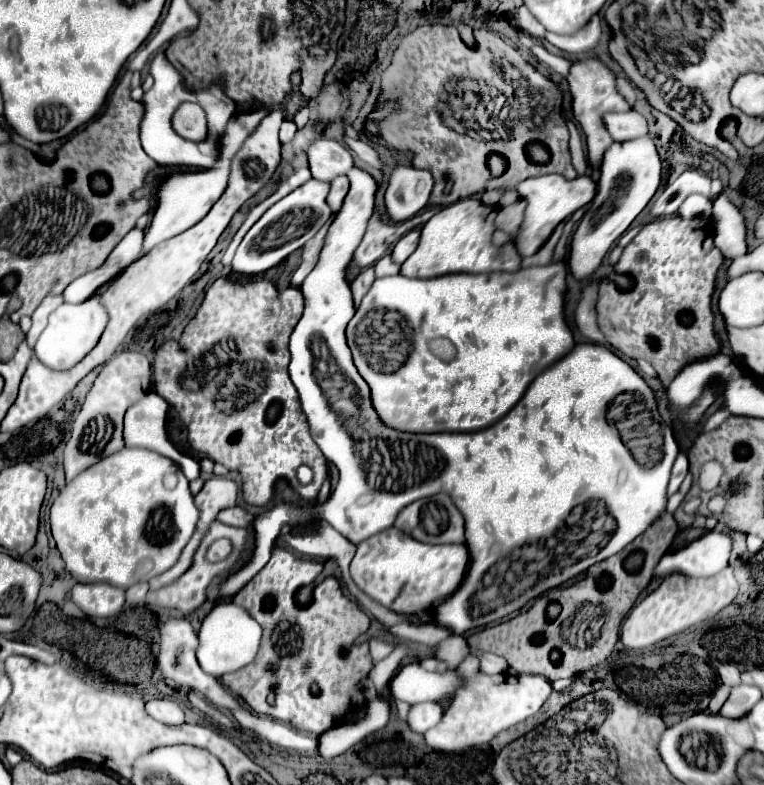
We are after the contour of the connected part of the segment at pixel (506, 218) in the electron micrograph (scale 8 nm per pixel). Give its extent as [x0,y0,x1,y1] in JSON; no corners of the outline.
[495,199,525,235]

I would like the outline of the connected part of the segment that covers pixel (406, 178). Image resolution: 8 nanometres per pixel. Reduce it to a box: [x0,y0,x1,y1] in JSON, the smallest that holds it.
[385,165,433,221]

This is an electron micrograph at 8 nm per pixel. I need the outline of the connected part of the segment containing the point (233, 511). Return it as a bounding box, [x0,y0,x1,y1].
[219,507,253,527]

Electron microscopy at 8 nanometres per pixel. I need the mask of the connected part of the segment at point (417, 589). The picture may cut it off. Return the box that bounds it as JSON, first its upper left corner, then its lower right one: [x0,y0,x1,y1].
[351,527,465,615]

